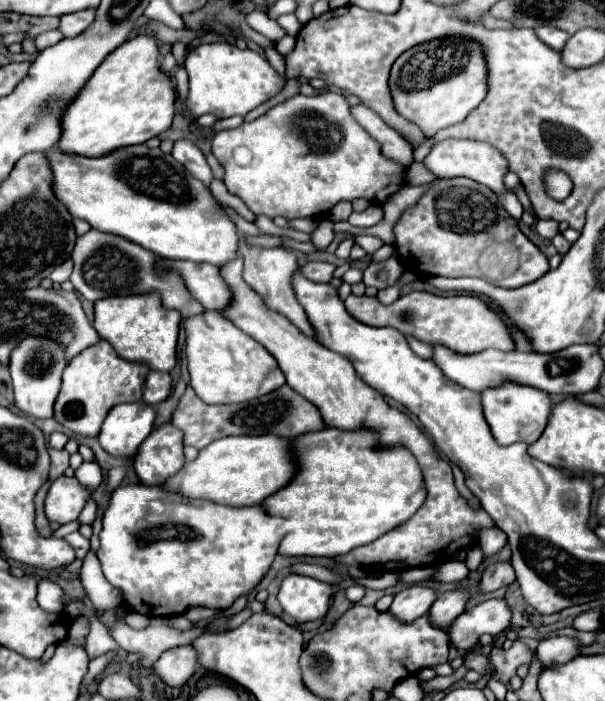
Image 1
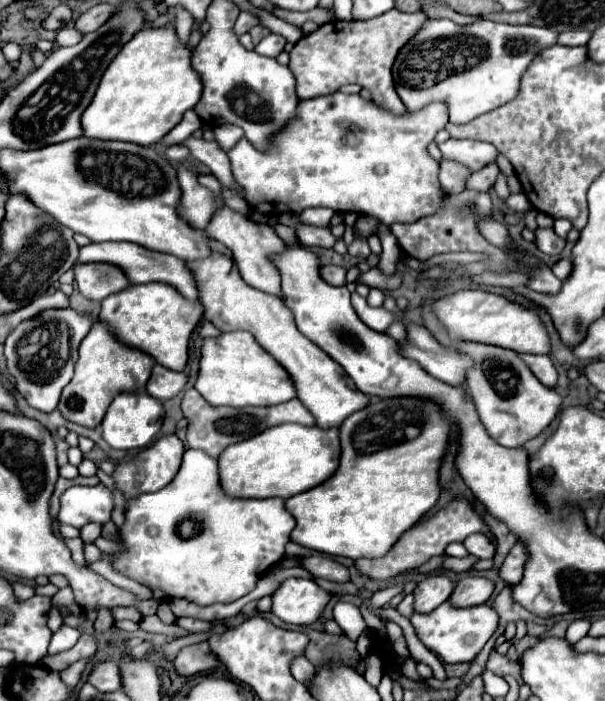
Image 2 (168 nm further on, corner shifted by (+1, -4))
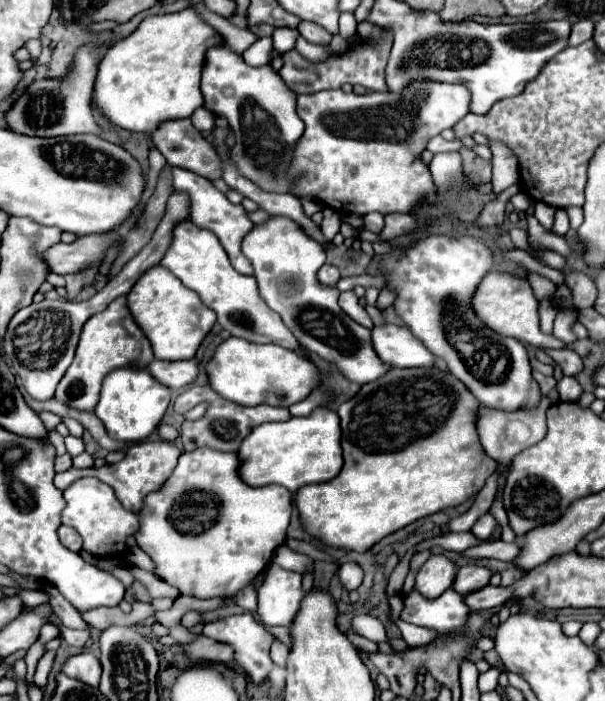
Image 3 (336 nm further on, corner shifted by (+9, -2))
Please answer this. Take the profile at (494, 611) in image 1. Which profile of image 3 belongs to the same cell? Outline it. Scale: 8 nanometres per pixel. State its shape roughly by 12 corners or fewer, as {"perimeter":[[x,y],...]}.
{"perimeter":[[417,589],[401,593],[401,619],[437,629],[463,629],[469,607],[455,589],[427,599]]}

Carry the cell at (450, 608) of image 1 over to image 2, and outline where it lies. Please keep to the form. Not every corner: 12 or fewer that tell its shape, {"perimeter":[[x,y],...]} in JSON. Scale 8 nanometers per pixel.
{"perimeter":[[467,575],[455,585],[453,607],[481,605],[493,593],[493,581]]}

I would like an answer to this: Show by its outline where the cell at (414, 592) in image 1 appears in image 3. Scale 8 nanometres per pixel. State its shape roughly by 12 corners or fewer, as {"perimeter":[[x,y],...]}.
{"perimeter":[[431,555],[419,569],[415,587],[439,597],[453,585],[457,565]]}

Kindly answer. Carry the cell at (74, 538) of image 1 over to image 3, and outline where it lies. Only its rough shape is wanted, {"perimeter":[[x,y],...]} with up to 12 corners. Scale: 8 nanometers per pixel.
{"perimeter":[[127,567],[151,597],[181,595],[177,587],[155,577],[153,573]]}

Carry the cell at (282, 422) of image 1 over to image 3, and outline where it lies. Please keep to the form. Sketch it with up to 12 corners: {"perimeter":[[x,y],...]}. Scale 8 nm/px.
{"perimeter":[[211,387],[187,389],[177,413],[209,401],[185,421],[185,451],[237,451],[253,427],[291,417],[283,407],[243,407]]}

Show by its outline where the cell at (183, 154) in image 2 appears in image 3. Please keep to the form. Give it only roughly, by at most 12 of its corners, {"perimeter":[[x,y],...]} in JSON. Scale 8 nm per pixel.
{"perimeter":[[189,119],[163,121],[157,149],[167,163],[209,181],[223,167]]}

